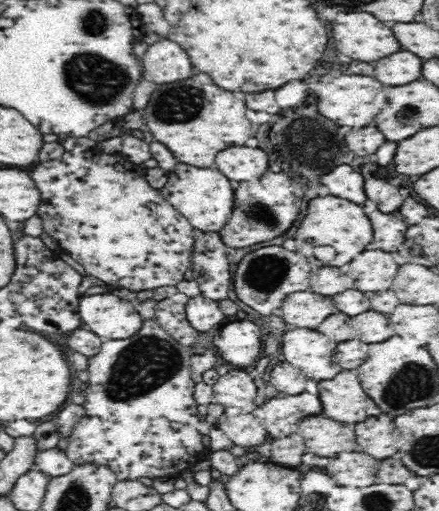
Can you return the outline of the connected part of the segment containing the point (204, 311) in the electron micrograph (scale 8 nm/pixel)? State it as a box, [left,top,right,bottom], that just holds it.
[185,293,225,336]

